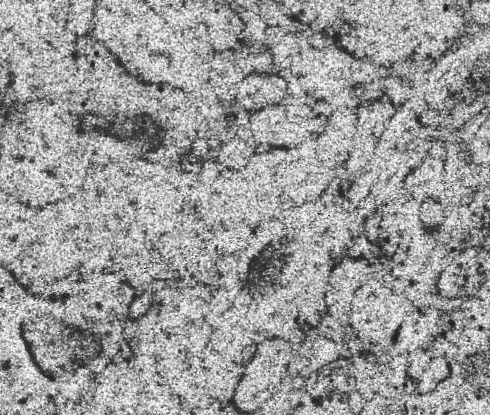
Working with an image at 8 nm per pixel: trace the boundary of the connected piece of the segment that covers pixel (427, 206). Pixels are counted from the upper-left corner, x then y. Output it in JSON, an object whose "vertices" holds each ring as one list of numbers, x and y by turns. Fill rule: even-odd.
{"vertices":[[426,197,420,201,418,205,418,213,420,213,420,221,426,225,426,227,434,227,440,223,440,219,444,217,442,215,442,205,432,199,432,197]]}

